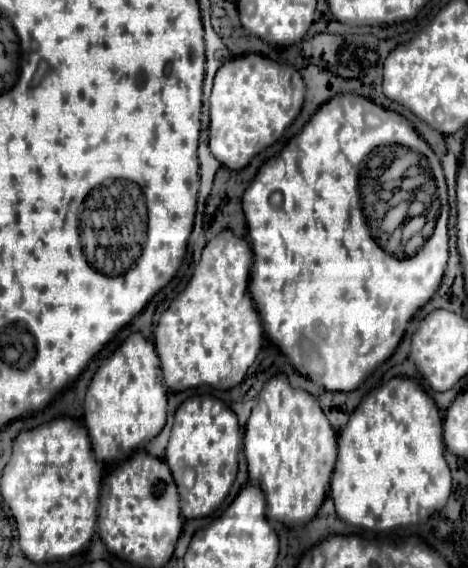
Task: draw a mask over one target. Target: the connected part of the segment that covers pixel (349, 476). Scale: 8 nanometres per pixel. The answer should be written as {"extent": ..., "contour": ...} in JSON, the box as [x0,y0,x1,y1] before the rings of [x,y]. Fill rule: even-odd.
{"extent":[331,377,451,533],"contour":[[[393,377],[371,389],[339,433],[339,457],[331,477],[331,497],[337,515],[357,527],[375,533],[391,533],[395,527],[415,525],[439,511],[451,493],[451,471],[445,461],[443,419],[431,395],[411,377]]]}

